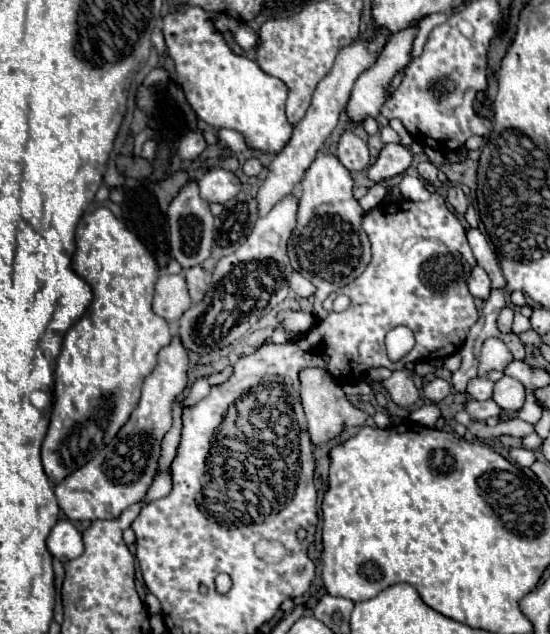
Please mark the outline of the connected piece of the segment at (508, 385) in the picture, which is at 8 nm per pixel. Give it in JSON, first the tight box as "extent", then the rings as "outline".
{"extent":[494,376,526,412],"outline":[[[502,376],[496,384],[494,384],[494,402],[508,410],[508,412],[516,412],[522,408],[526,400],[526,388],[522,382],[518,382],[516,378],[510,376]]]}

